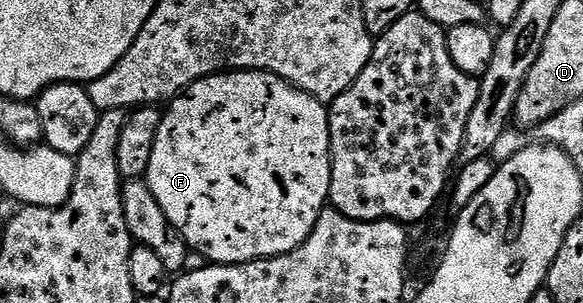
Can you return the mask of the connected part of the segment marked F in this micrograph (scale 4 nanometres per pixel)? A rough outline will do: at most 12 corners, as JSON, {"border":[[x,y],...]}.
{"border":[[264,70],[166,107],[145,175],[208,263],[305,244],[328,107]]}

